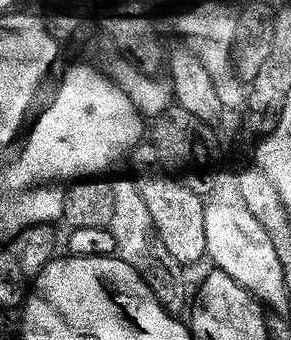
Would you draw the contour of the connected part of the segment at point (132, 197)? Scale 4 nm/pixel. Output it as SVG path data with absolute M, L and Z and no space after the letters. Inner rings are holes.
M116 179L112 181L112 186L114 187L114 219L110 228L116 240L118 256L136 268L138 275L150 287L152 294L160 300L160 306L167 313L183 314L190 305L188 281L184 278L185 266L180 265L178 259L174 259L174 255L170 255L166 243L162 241L162 235L158 235L158 227L154 225L154 218L146 207L146 199L142 199L139 184L135 180Z

